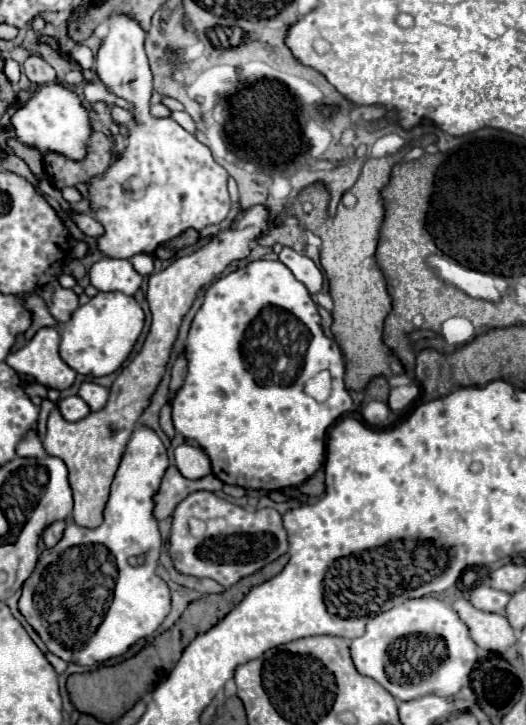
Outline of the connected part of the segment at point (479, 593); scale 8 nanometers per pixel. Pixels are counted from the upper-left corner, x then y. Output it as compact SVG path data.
M477 584L469 590L469 602L477 608L477 610L485 610L485 612L501 612L505 610L507 602L509 602L509 594L495 590L487 584Z

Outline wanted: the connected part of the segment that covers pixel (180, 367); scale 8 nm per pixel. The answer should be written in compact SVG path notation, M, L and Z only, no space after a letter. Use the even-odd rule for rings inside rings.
M181 352L179 358L173 364L173 370L171 370L171 392L177 392L181 388L183 380L185 380L185 374L187 374L187 358Z

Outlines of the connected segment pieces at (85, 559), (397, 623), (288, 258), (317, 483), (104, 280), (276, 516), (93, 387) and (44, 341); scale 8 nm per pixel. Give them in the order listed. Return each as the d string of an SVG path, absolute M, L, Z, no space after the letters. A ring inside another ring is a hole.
M139 428L133 432L115 472L109 500L103 508L103 524L99 528L79 528L75 522L71 522L63 532L63 540L59 540L55 548L43 550L37 560L37 568L25 580L21 598L17 602L19 612L39 634L45 648L63 662L95 666L113 658L121 658L141 638L153 634L165 620L167 612L171 612L169 586L157 576L161 532L153 514L155 492L159 492L159 484L167 468L167 450L155 430Z
M431 596L407 600L375 616L363 636L351 640L351 658L359 674L373 678L395 700L421 696L455 696L469 684L477 648L449 604Z
M283 248L279 254L279 260L295 274L297 280L301 280L311 294L319 294L323 288L323 274L315 266L311 258L307 258L301 252L295 252L291 248Z
M319 470L315 476L311 476L311 480L309 480L309 482L301 484L301 490L305 490L305 492L307 492L307 496L317 498L317 496L321 496L321 494L323 494L323 486L325 486L325 472L323 472L323 470Z
M103 258L95 262L89 276L91 276L91 284L99 292L117 290L127 296L133 296L141 288L141 282L143 282L143 278L135 272L129 260L113 260L113 258Z
M203 490L189 494L173 512L169 554L181 574L213 578L227 588L271 564L285 552L287 532L281 524L281 514L275 508L245 510L223 498L213 496L213 492ZM195 518L205 522L205 530L201 534L193 532L191 524L195 522Z
M85 382L81 384L79 388L79 396L93 408L93 410L101 410L109 398L109 390L99 386L99 384L93 384L93 382Z
M41 328L31 342L27 342L21 350L9 354L5 362L19 374L31 376L35 382L43 384L45 388L55 388L55 390L67 390L75 382L75 372L61 360L59 356L59 334L55 328Z

